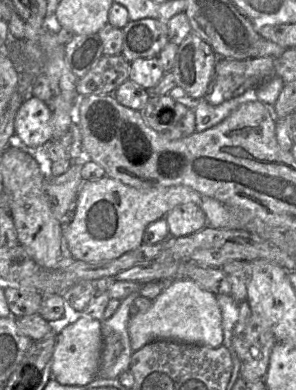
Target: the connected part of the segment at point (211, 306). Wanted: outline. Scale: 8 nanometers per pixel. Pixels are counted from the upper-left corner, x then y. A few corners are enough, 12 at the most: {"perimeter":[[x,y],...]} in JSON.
{"perimeter":[[173,279],[131,316],[135,352],[156,340],[223,345],[216,295]]}

